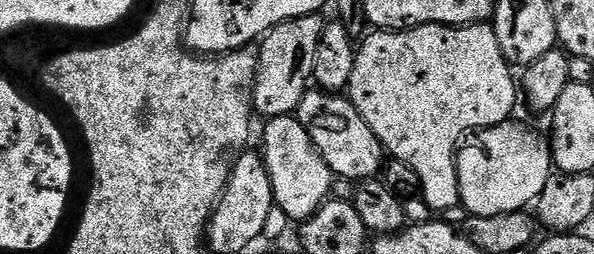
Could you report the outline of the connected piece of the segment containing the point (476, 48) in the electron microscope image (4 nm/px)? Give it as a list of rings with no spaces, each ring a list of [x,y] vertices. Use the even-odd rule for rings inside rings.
[[[476,22],[473,26],[419,26],[413,30],[376,30],[365,40],[359,43],[356,59],[354,60],[354,76],[350,76],[350,84],[346,91],[346,97],[360,115],[362,120],[378,136],[378,140],[384,146],[389,155],[392,154],[404,166],[409,166],[416,173],[420,186],[424,189],[424,202],[432,210],[452,210],[461,205],[459,194],[459,174],[456,171],[456,158],[458,147],[461,145],[463,134],[471,135],[473,132],[487,130],[489,126],[500,125],[513,117],[512,109],[516,106],[516,94],[518,98],[518,82],[512,79],[513,67],[504,59],[502,48],[498,44],[498,36],[491,24]]]

